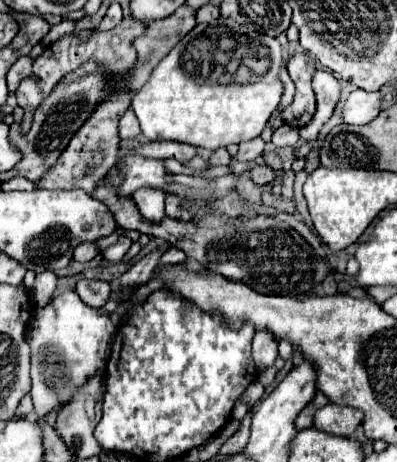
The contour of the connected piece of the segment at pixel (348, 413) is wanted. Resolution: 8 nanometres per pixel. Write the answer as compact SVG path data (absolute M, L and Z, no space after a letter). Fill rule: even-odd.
M328 403L326 407L316 411L314 427L324 433L350 437L356 431L356 427L362 423L362 419L364 419L364 415L360 409Z

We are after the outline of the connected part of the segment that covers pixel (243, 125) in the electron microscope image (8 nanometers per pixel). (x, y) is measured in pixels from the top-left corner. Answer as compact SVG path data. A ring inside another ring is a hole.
M220 17L214 23L196 25L174 47L174 51L170 51L158 63L158 67L152 71L148 83L132 97L130 107L140 121L144 137L150 141L170 139L170 141L188 143L194 147L204 147L210 151L214 151L218 147L226 147L230 143L250 141L254 137L260 137L266 121L278 107L280 97L284 93L284 85L278 75L280 65L282 65L282 47L276 37L260 35L258 31L250 31L232 19ZM234 51L268 51L268 59L264 61L264 71L262 71L262 67L260 69L256 67L256 57L254 57L254 67L248 65L246 73L240 75L238 69L242 67L242 59L236 57Z

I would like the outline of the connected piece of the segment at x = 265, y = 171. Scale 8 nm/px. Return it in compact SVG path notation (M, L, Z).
M256 165L256 167L252 167L252 171L250 171L250 179L252 179L252 183L254 185L258 185L258 187L262 187L262 185L270 185L272 181L274 181L274 171L268 167L268 165Z

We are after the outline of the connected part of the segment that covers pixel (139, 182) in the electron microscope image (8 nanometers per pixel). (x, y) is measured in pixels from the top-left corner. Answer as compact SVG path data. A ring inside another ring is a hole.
M130 153L116 167L124 173L124 181L120 185L120 193L124 197L130 197L132 191L136 191L140 187L164 189L164 185L168 181L164 161L160 161L160 159L144 159L136 153Z

